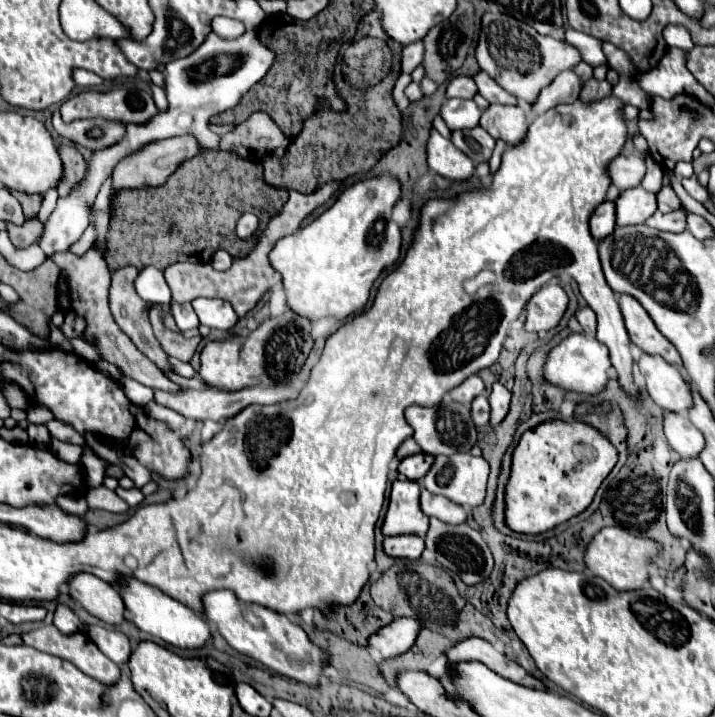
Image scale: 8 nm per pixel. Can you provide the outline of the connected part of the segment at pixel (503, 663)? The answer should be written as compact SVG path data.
M469 637L469 639L453 645L445 653L445 657L447 657L449 665L461 663L461 661L481 661L491 671L495 671L497 675L501 675L501 677L505 677L509 681L515 681L517 685L531 687L531 689L545 689L545 685L539 679L527 675L525 669L521 669L519 663L509 661L505 657L505 653L497 651L489 641L479 639L479 637Z

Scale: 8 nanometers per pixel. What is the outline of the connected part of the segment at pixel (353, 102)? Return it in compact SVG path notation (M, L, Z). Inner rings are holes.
M391 41L393 69L381 83L377 83L377 87L369 87L369 101L367 101L367 91L359 91L349 83L345 83L341 77L335 77L337 93L343 97L343 101L347 101L347 109L333 111L329 109L329 105L319 101L315 113L303 123L301 133L295 139L291 139L287 153L283 157L285 165L281 165L275 155L269 155L261 161L265 167L265 181L273 187L283 187L287 191L297 191L307 195L313 193L319 185L323 185L329 177L347 179L351 175L371 171L381 159L381 155L391 147L395 147L401 139L401 119L391 97L393 85L399 77L401 49L403 49L401 45Z

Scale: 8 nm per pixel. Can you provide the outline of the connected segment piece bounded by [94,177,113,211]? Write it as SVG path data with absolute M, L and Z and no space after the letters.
M108 177L106 179L105 183L102 185L102 187L96 197L94 205L97 209L108 211L109 201L113 194L111 186L112 186L112 178Z

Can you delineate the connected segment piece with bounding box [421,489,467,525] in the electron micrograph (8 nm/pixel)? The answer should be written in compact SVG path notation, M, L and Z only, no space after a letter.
M421 489L421 509L425 515L437 517L445 523L457 523L459 525L459 523L465 523L465 519L467 519L467 513L461 505L457 505L445 497L433 495L427 489Z

